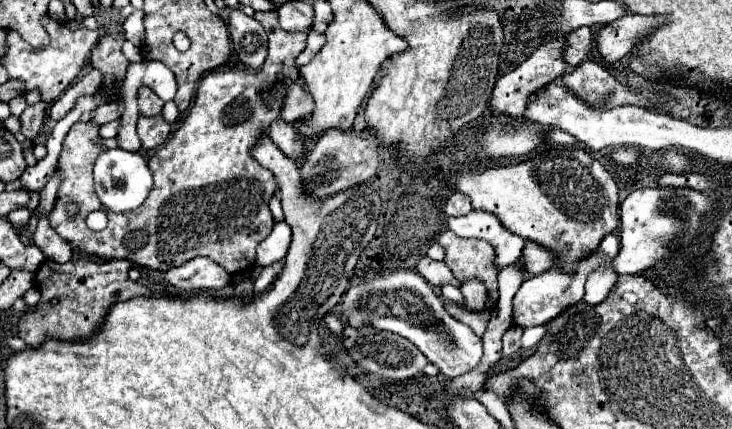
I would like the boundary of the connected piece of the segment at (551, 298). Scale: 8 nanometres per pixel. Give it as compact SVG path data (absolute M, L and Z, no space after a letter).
M597 249L590 255L585 255L583 259L577 261L575 273L567 273L561 265L553 265L551 285L547 285L547 289L519 289L519 291L515 293L515 297L513 297L513 325L519 325L519 327L545 325L545 323L551 321L561 309L565 309L567 305L573 305L573 303L581 301L583 295L585 295L587 275L589 275L593 269L603 267L603 263L607 263L607 261L603 259Z

